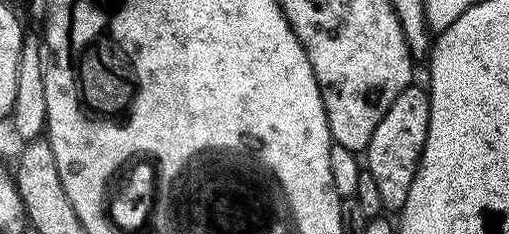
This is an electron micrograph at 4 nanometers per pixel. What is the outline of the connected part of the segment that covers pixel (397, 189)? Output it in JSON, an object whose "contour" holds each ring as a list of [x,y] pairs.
{"contour":[[[411,84],[387,108],[383,120],[375,128],[369,141],[368,150],[363,158],[371,176],[375,176],[375,184],[379,188],[382,207],[386,211],[399,212],[407,204],[407,192],[411,192],[411,184],[415,180],[417,166],[421,162],[421,153],[429,131],[429,96],[417,84]]]}

